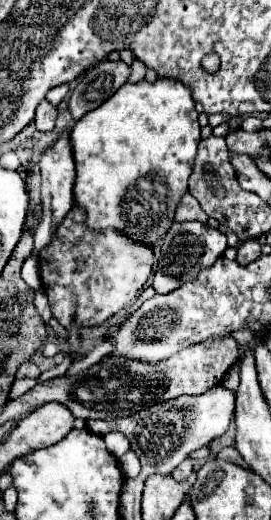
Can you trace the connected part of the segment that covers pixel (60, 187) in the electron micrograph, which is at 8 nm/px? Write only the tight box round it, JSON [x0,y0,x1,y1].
[34,133,74,255]

